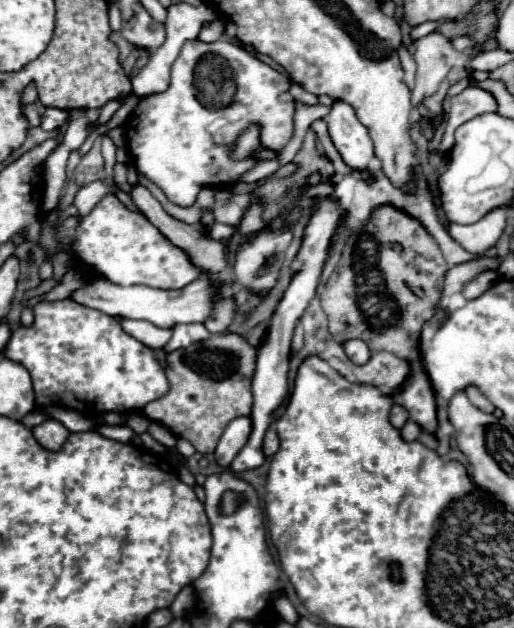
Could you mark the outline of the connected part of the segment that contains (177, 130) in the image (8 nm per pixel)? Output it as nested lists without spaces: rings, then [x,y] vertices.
[[[198,39],[186,41],[178,59],[172,65],[172,81],[168,91],[140,99],[140,103],[124,123],[128,151],[136,171],[150,179],[154,185],[158,185],[166,193],[168,201],[180,207],[190,207],[202,187],[226,187],[230,179],[242,175],[256,165],[254,159],[232,161],[228,153],[228,145],[232,143],[232,139],[250,123],[262,125],[260,139],[262,145],[268,149],[280,151],[290,141],[294,131],[294,99],[288,89],[290,81],[280,71],[252,57],[242,47],[236,47],[226,39],[218,39],[214,43],[202,43]]]

